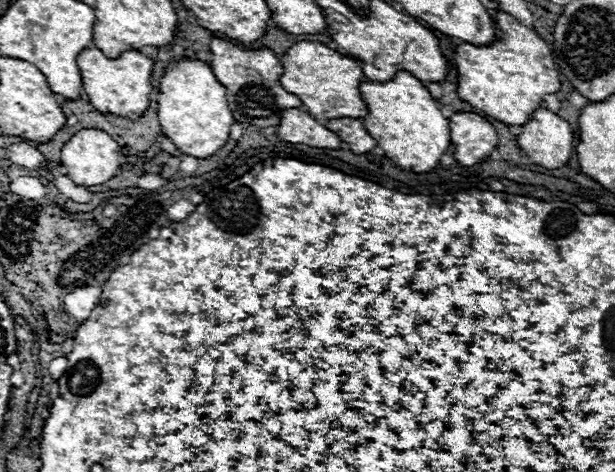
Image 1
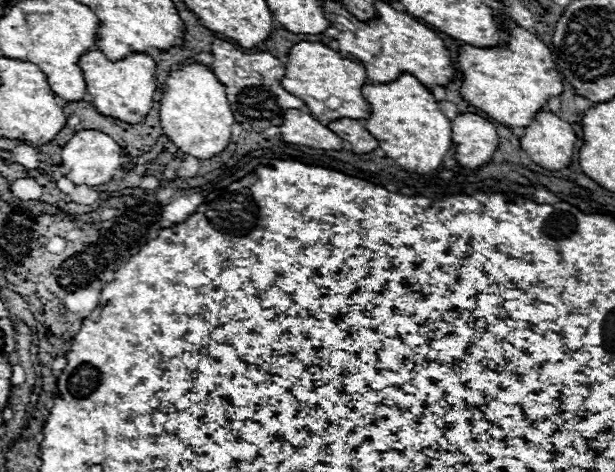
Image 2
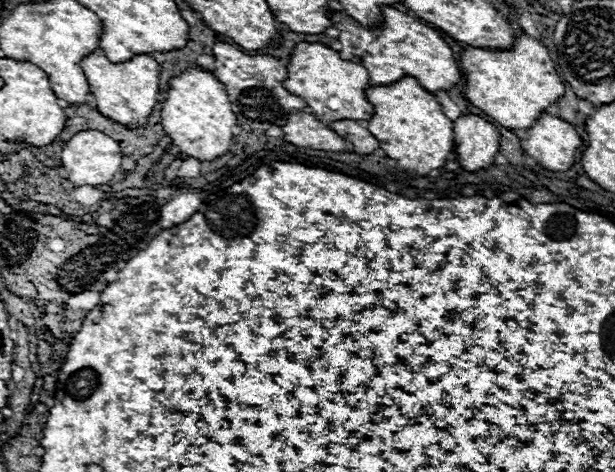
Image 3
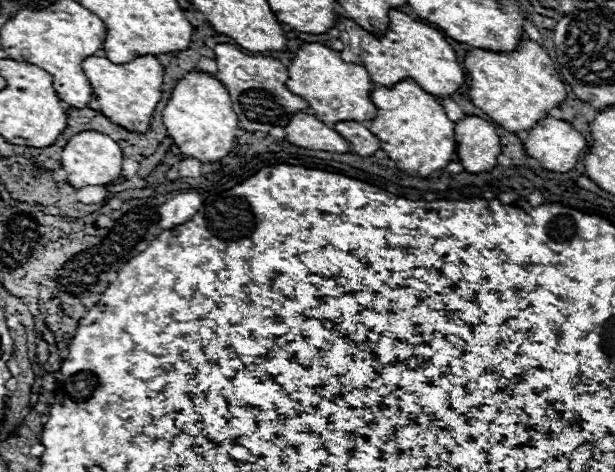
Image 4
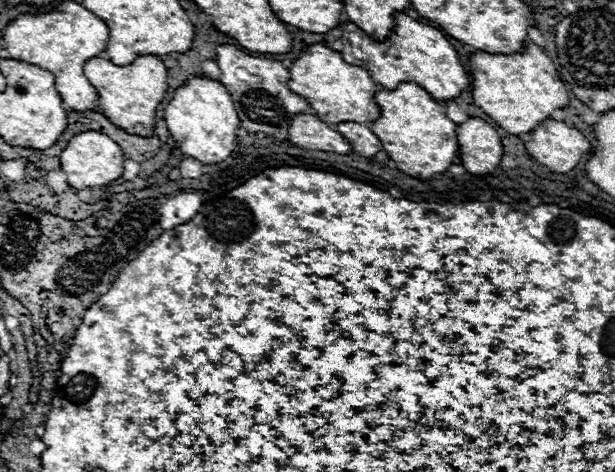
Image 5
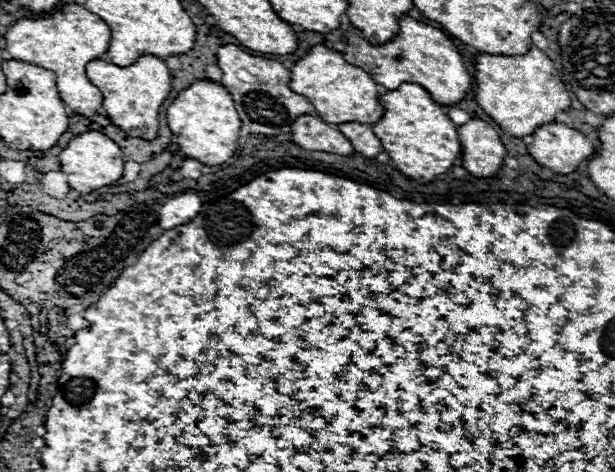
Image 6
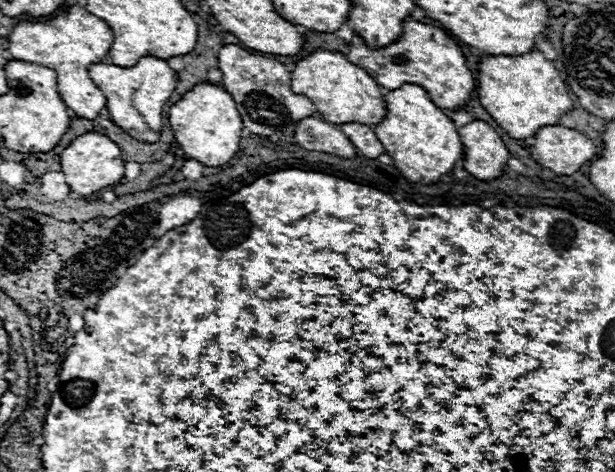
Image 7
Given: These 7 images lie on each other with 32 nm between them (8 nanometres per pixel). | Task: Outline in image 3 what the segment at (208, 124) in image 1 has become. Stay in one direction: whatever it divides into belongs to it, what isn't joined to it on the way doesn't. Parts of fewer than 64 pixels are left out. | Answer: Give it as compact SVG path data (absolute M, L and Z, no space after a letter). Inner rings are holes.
M188 68L184 74L170 80L168 98L162 106L162 124L166 136L172 138L180 152L206 162L216 160L230 150L234 140L232 128L238 124L238 120L232 112L228 92L216 80L216 76L200 68Z

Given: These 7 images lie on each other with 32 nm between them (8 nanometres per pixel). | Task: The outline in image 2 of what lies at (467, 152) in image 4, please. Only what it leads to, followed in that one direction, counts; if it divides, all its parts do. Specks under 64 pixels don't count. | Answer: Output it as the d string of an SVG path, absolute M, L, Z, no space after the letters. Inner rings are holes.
M460 114L452 120L452 154L464 168L480 168L492 160L498 134L492 122L476 114Z

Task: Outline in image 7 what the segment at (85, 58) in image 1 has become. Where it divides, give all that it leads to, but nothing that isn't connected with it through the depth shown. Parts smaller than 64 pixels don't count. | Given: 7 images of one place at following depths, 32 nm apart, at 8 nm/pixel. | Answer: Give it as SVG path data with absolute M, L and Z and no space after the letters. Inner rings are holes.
M144 56L132 68L122 68L122 66L102 62L102 64L92 64L88 72L92 82L104 92L108 100L106 108L114 124L118 124L124 132L130 132L130 136L134 136L136 140L142 140L148 144L154 144L154 140L160 140L162 108L170 100L178 84L178 76L168 66L168 62L154 56Z

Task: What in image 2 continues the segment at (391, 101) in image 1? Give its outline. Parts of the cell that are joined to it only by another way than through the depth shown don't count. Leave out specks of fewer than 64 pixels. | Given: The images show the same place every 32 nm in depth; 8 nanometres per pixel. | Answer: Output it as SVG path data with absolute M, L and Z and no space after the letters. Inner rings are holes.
M402 74L398 80L390 84L366 84L362 88L362 94L366 102L372 106L372 114L366 120L366 130L378 140L380 148L386 152L388 158L394 158L402 170L416 174L428 174L430 170L436 170L442 164L444 156L450 150L450 120L442 114L436 98L414 76Z

